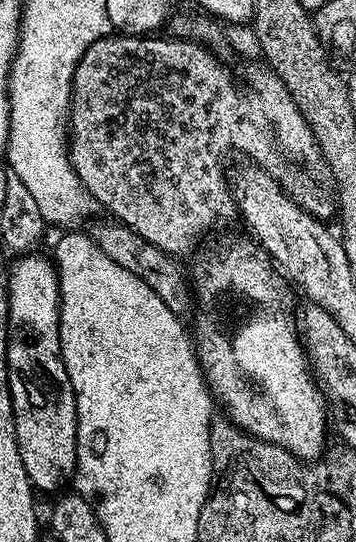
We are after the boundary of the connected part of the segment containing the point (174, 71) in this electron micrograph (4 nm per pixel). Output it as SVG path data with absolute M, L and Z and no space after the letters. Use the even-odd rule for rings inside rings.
M108 35L97 39L89 51L79 60L77 71L73 75L71 84L71 107L69 110L69 152L71 162L77 171L77 175L85 187L99 201L104 210L108 209L110 216L118 222L127 225L137 235L143 236L157 248L161 248L167 254L180 255L187 253L210 229L215 229L218 225L223 225L226 221L236 220L237 206L235 204L235 194L229 184L229 177L223 174L223 156L230 149L236 149L239 153L244 153L248 157L248 162L254 163L258 168L264 169L274 181L279 183L283 192L293 198L293 200L320 219L327 219L327 216L334 214L337 209L337 197L333 192L332 182L325 172L325 162L323 155L319 151L319 145L315 142L313 131L309 127L307 120L301 115L297 103L289 95L285 83L281 78L267 68L266 64L251 65L243 73L243 85L235 82L235 77L226 69L219 65L219 61L214 57L212 50L206 45L200 45L198 41L186 39L170 39L159 37L163 35Z

